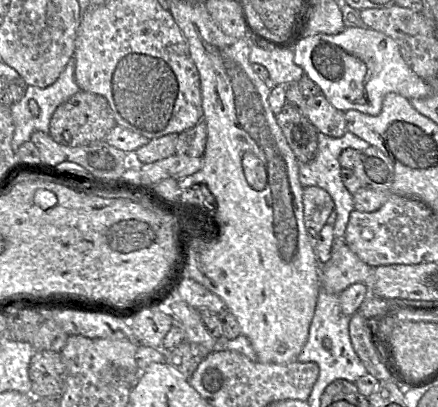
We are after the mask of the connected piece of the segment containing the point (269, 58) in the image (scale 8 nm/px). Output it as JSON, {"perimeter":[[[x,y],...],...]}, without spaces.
{"perimeter":[[[249,36],[247,37],[252,41],[249,56],[250,62],[259,63],[268,70],[272,85],[297,83],[305,75],[304,70],[294,62],[295,44],[290,46],[269,45],[271,49],[264,49],[257,46],[257,44],[261,43],[253,41]]]}

